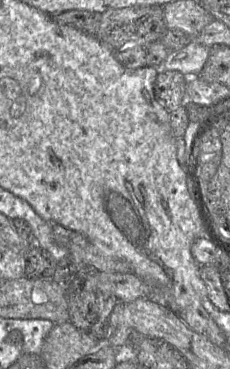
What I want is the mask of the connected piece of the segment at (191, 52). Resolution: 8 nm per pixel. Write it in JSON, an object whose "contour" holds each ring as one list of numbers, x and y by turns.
{"contour":[[191,41,184,48,177,51,169,51,162,64,162,70,174,70,186,77,199,76,208,56,210,48,198,42]]}

